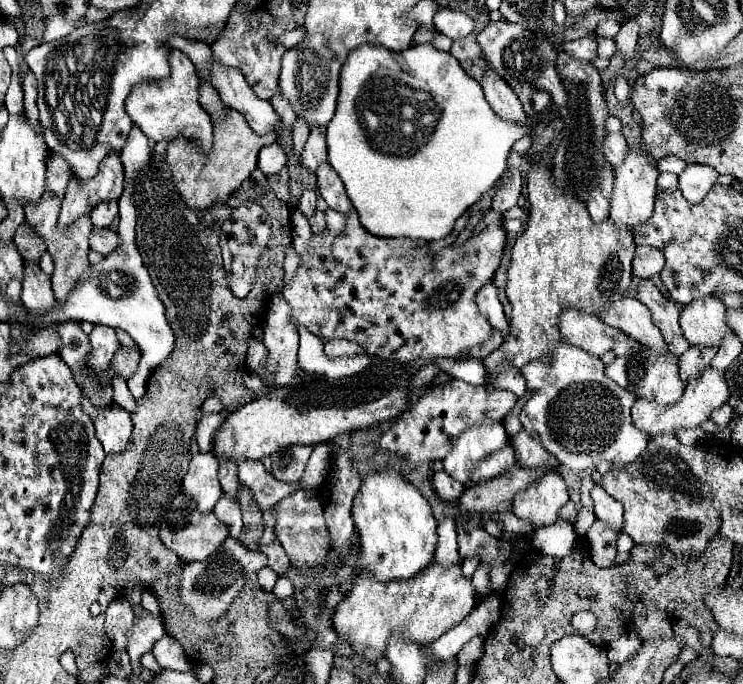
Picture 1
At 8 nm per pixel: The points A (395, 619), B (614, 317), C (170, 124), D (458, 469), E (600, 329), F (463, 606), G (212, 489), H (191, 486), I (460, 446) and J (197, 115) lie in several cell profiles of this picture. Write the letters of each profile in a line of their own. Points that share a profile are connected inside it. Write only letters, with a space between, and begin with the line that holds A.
A F
B
C J
D I
E
G H

